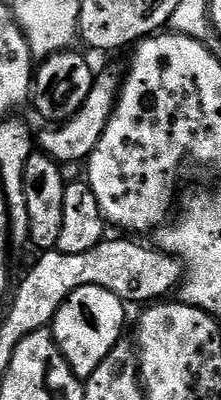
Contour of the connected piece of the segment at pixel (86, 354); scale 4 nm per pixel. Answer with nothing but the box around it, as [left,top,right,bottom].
[51,284,127,378]

